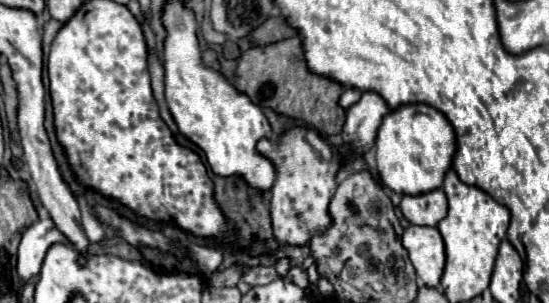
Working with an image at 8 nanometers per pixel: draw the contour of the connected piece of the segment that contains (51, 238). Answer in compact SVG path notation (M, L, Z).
M43 214L39 222L25 230L19 244L17 272L23 280L29 280L39 274L43 258L53 244L69 244L69 240L55 228L53 220L47 214Z

